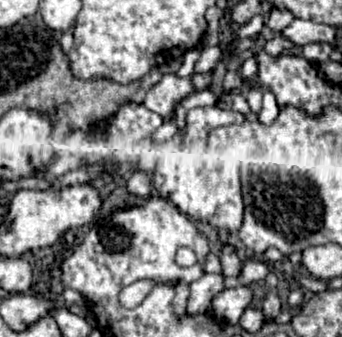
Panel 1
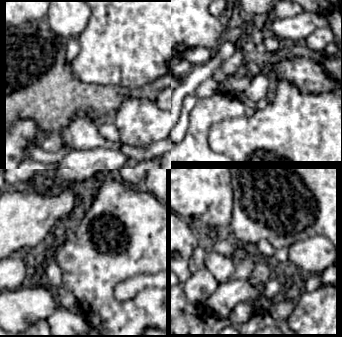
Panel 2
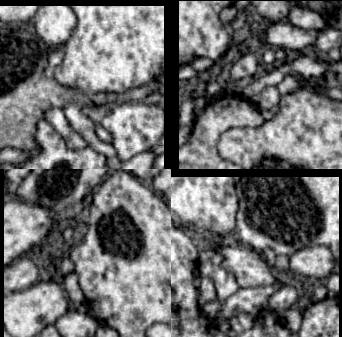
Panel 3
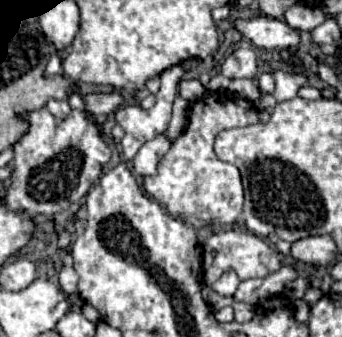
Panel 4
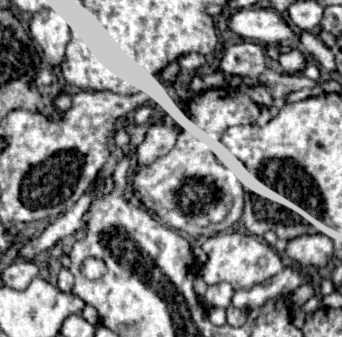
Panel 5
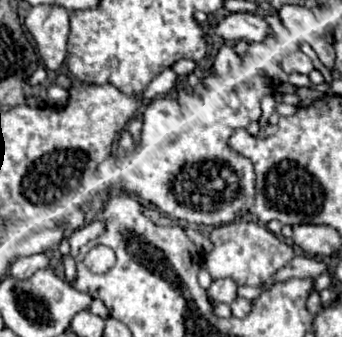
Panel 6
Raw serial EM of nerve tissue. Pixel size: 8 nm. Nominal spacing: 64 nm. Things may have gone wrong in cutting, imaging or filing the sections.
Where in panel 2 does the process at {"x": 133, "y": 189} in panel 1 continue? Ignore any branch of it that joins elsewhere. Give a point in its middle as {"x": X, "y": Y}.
{"x": 136, "y": 169}

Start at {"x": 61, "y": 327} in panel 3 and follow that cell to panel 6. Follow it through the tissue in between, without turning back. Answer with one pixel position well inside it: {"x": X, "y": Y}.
{"x": 85, "y": 324}

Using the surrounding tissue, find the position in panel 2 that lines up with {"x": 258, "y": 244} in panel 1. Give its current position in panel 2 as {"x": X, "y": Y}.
{"x": 249, "y": 241}

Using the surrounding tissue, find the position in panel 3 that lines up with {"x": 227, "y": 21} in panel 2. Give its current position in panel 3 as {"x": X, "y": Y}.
{"x": 235, "y": 29}

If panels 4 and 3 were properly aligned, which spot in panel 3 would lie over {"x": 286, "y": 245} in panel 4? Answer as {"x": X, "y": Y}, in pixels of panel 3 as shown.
{"x": 283, "y": 253}

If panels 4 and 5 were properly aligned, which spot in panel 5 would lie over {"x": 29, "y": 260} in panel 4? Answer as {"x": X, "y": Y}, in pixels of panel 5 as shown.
{"x": 26, "y": 264}

